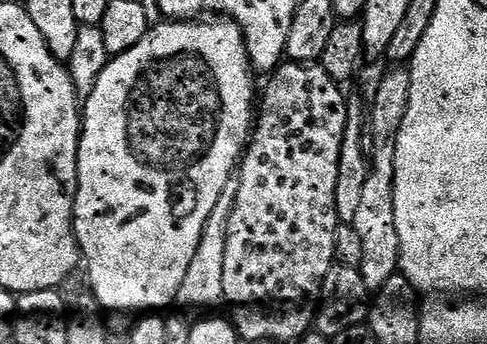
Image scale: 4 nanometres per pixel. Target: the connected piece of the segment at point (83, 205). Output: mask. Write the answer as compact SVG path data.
M165 20L162 23L162 26L154 25L143 36L143 40L135 44L135 48L110 57L95 82L94 91L83 102L81 143L77 149L77 194L73 198L73 231L77 233L77 244L81 247L84 265L89 265L89 282L93 285L94 296L107 309L118 310L121 314L128 310L161 312L164 306L172 307L176 303L183 276L187 276L191 260L195 260L206 237L205 225L216 212L217 201L224 196L225 189L228 186L230 189L231 179L238 169L245 147L249 145L251 131L255 126L255 74L249 64L245 37L237 23L232 20Z

